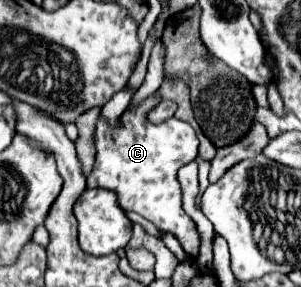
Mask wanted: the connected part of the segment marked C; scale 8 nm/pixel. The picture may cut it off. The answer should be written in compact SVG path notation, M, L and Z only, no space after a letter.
M150 99L126 109L120 117L120 127L108 125L104 117L98 117L94 129L94 167L88 175L88 189L110 189L118 193L120 205L126 211L134 211L152 221L158 229L172 233L190 259L198 257L200 233L196 223L182 209L182 187L176 173L182 165L190 163L198 155L198 137L194 129L178 119L168 119L160 125L150 123L148 117Z

